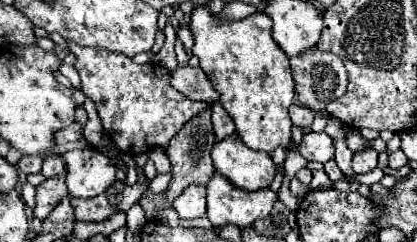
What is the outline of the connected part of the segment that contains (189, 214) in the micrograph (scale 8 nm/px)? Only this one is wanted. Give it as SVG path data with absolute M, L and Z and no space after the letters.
M205 185L187 187L175 201L175 211L181 219L197 219L205 215Z

